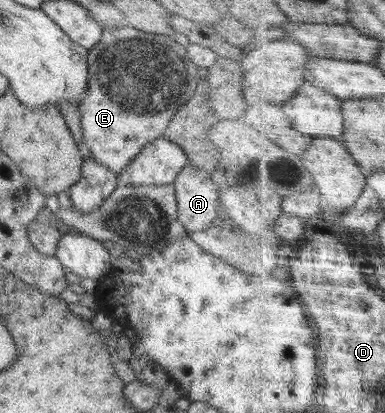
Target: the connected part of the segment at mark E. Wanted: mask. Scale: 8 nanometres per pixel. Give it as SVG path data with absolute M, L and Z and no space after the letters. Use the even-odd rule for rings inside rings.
M102 26L102 38L89 49L87 62L88 88L78 106L84 146L96 162L104 164L116 175L122 174L148 142L162 137L173 116L198 92L201 68L190 59L186 47L174 41L173 37L146 33L130 26Z

